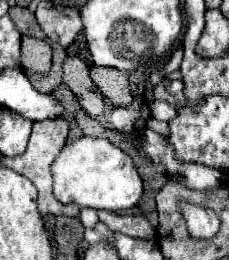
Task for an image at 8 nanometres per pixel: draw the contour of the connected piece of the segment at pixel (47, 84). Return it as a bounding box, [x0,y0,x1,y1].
[26,43,66,93]

